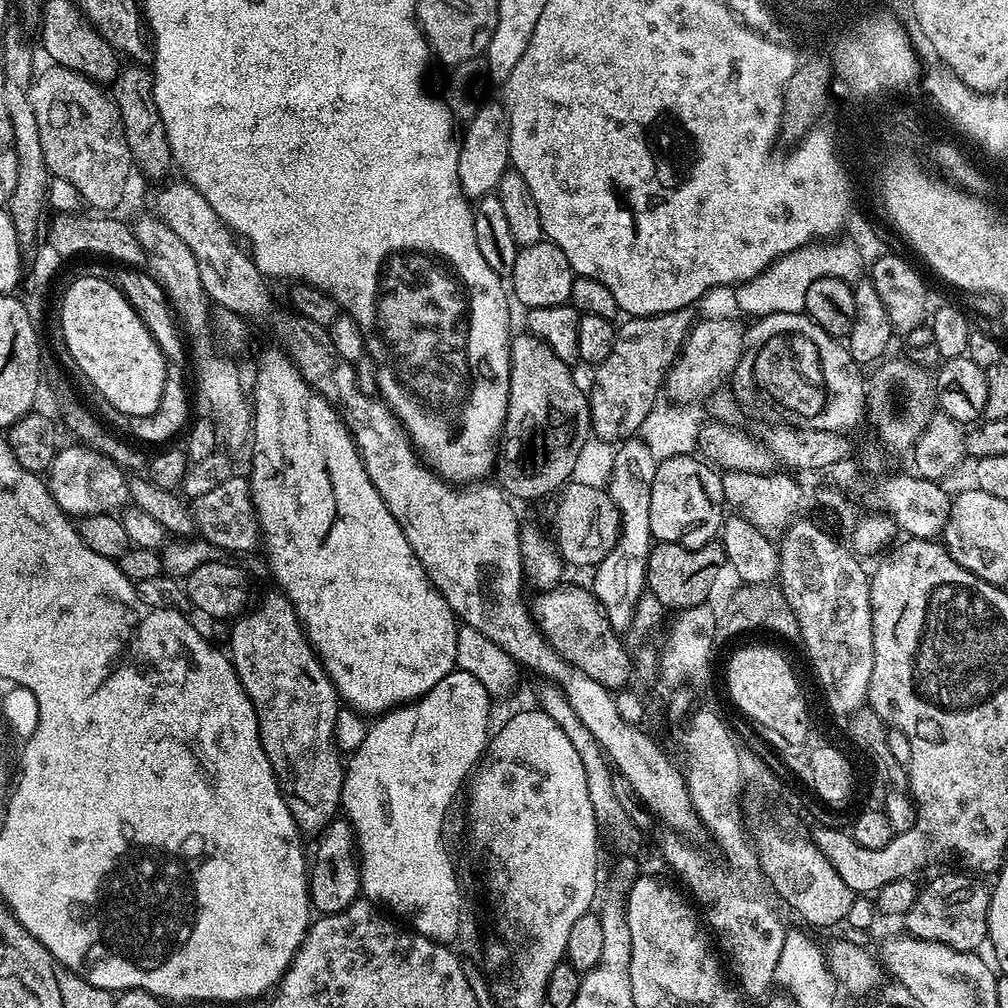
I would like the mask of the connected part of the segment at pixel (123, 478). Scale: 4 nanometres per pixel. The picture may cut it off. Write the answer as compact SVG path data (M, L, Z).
M69 444L70 446L64 448L61 447L55 456L54 462L51 463L51 466L48 468L48 471L46 473L46 483L48 485L48 489L51 490L51 496L54 498L56 502L58 502L59 508L67 513L69 517L72 518L83 518L86 516L97 516L100 513L106 513L108 515L113 515L114 513L117 513L118 511L121 511L122 509L125 509L129 502L131 501L131 496L129 494L129 486L128 486L128 476L124 469L119 467L117 464L115 464L110 458L106 457L106 455L96 452L94 450L90 450L89 448L85 447L84 445L77 445L77 444Z

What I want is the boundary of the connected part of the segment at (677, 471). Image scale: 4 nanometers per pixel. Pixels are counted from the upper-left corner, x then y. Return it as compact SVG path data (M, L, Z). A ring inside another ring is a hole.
M692 454L657 463L650 496L650 530L655 541L677 543L686 549L704 548L719 535L725 518L723 482L717 469Z

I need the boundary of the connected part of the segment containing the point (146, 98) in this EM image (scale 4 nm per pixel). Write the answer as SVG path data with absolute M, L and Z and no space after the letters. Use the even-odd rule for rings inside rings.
M125 63L110 85L110 95L116 101L116 109L122 118L126 146L130 146L132 151L133 165L150 176L160 176L168 167L171 169L174 161L162 114L158 114L158 102L154 102L152 72L145 65Z

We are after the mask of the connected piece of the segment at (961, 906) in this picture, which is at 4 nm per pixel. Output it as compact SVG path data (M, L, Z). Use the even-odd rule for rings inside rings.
M940 876L919 889L914 906L902 917L907 935L926 942L942 942L954 950L976 952L988 938L989 889L968 876Z

